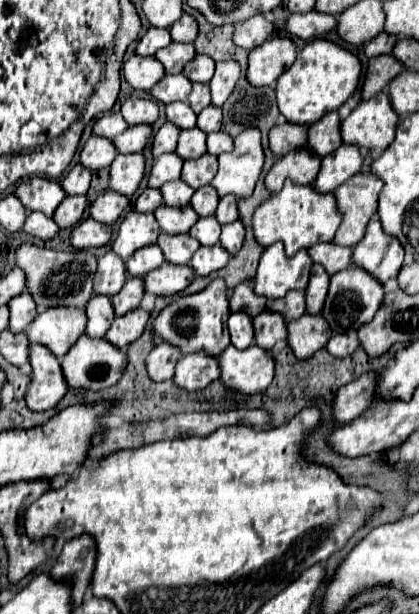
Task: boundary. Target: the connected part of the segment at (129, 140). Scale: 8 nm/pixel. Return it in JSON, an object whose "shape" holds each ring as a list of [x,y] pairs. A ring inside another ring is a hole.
{"shape":[[[134,125],[128,127],[122,135],[118,135],[112,143],[116,145],[118,153],[140,153],[150,141],[150,137],[152,137],[150,125]]]}

